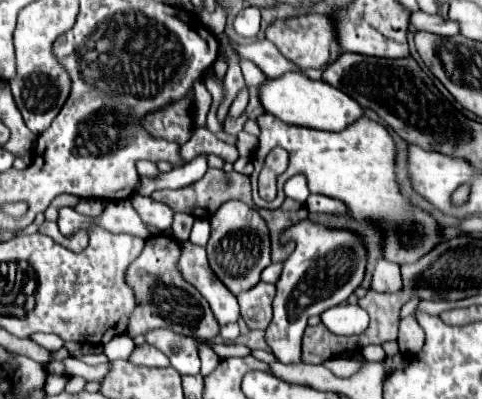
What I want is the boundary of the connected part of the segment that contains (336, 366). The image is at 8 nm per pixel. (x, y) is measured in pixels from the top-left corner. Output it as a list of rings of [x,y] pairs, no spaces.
[[[335,357],[335,359],[327,359],[325,363],[323,363],[333,375],[337,375],[337,377],[349,377],[349,375],[353,375],[355,371],[359,371],[359,363],[357,361],[353,361],[353,359],[339,359],[339,357]]]

